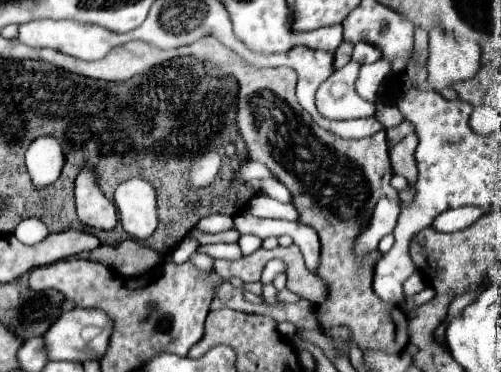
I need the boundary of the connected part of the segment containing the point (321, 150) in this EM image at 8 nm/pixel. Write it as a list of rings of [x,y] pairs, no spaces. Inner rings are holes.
[[[213,36],[175,50],[159,50],[151,44],[127,42],[113,48],[103,60],[95,62],[75,60],[73,56],[43,48],[39,60],[79,76],[107,82],[125,82],[139,72],[179,56],[193,56],[199,60],[205,66],[207,76],[233,76],[237,80],[237,126],[245,138],[249,160],[263,162],[271,174],[289,188],[293,206],[299,212],[299,222],[311,226],[319,234],[321,256],[315,274],[327,282],[327,300],[317,304],[321,324],[349,328],[353,344],[357,344],[361,350],[381,350],[387,354],[401,352],[409,342],[407,330],[403,328],[405,320],[391,316],[393,306],[383,304],[383,300],[379,300],[371,288],[371,272],[373,264],[379,260],[379,252],[371,256],[369,268],[359,266],[351,256],[351,244],[355,236],[367,226],[375,204],[379,198],[383,198],[381,180],[391,166],[385,130],[361,140],[345,140],[329,134],[327,130],[321,130],[315,122],[311,122],[309,114],[295,98],[297,76],[291,68],[247,68],[243,60],[235,56],[235,52],[219,44],[219,40]]]

